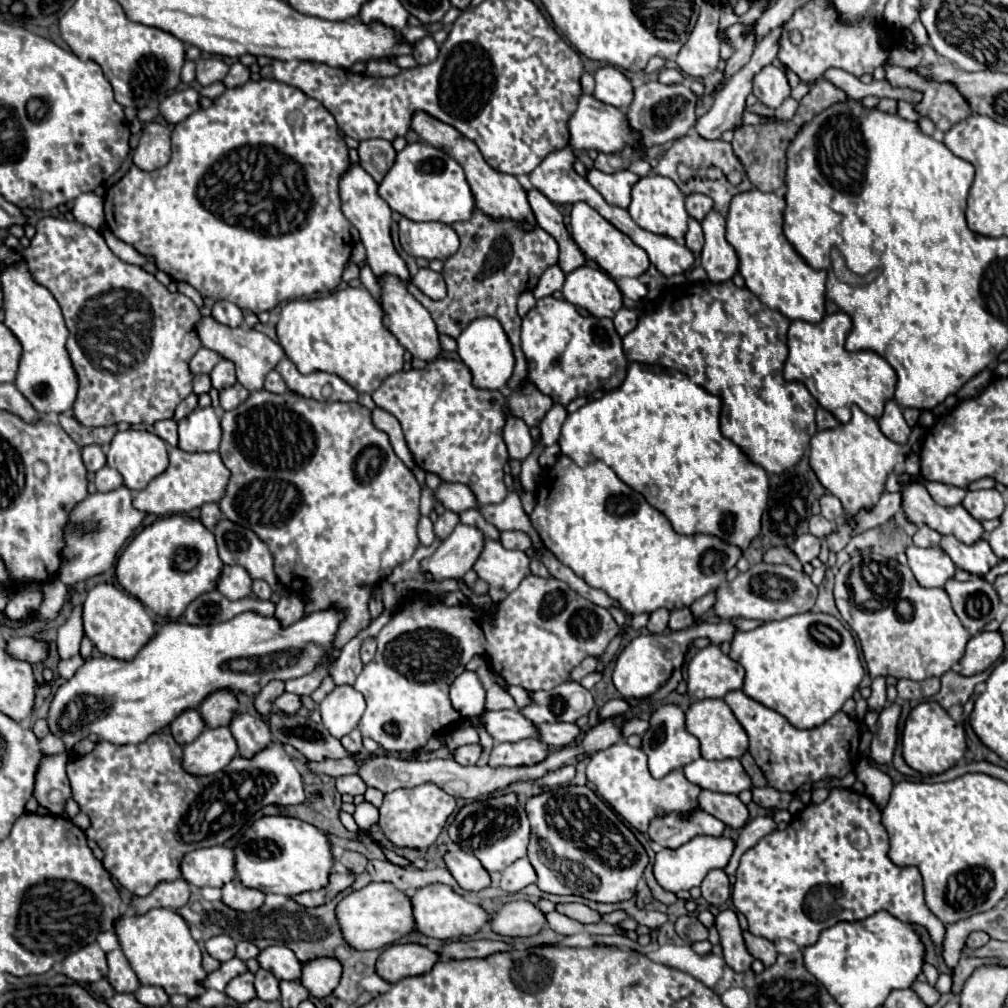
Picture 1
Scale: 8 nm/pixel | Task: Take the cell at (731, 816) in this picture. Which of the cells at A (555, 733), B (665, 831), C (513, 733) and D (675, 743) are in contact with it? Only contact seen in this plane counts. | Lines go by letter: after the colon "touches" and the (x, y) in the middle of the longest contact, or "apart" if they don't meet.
A: apart
B: touches (713, 816)
C: apart
D: apart

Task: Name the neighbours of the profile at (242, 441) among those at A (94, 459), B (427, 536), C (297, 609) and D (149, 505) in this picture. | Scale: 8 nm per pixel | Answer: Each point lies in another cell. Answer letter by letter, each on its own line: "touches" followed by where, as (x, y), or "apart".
A: apart
B: touches (416, 531)
C: touches (301, 597)
D: touches (229, 475)

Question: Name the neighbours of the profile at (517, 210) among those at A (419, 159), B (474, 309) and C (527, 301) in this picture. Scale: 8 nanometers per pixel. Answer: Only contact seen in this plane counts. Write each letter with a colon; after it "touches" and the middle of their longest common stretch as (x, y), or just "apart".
A: touches (457, 163)
B: touches (504, 217)
C: apart

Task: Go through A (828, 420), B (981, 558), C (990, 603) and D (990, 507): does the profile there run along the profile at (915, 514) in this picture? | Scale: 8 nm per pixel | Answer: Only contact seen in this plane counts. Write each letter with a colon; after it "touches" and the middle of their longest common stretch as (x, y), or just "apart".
A: apart
B: touches (962, 541)
C: apart
D: touches (970, 513)

